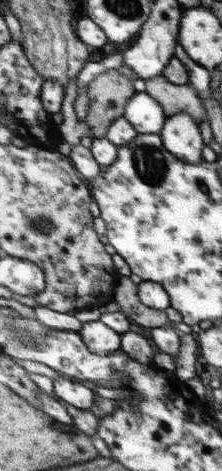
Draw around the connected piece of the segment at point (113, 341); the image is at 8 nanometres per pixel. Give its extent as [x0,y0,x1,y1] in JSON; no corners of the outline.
[80,319,122,355]

